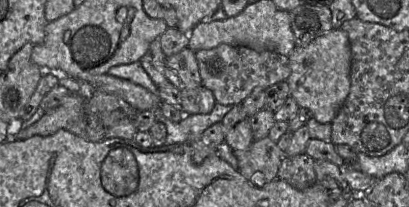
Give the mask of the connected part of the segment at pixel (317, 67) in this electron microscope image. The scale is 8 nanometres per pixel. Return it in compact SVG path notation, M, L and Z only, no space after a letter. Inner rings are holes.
M333 29L305 47L295 47L289 58L290 96L300 108L308 109L321 124L330 123L338 114L350 91L351 48L348 34Z

